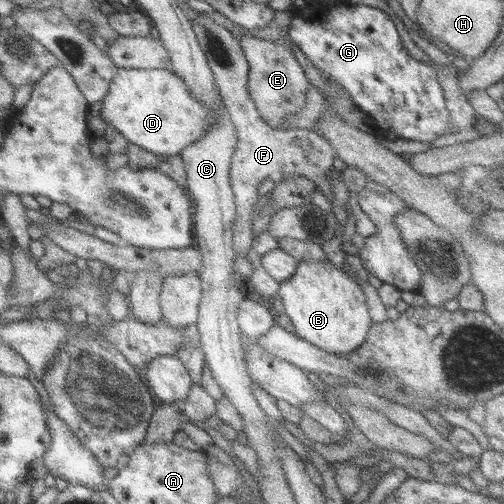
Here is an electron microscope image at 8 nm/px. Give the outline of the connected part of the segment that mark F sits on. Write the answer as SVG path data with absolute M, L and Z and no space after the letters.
M194 11L197 18L190 20L192 31L212 72L214 89L218 92L221 104L224 106L224 113L232 122L236 134L228 177L234 196L233 251L235 256L243 258L247 255L251 242L253 242L250 212L259 197L256 188L266 178L275 180L282 174L283 176L295 175L310 180L318 191L330 201L332 188L326 179L326 172L332 168L331 163L336 156L333 147L329 146L329 143L325 142L325 139L315 131L298 127L293 129L273 128L258 116L257 109L251 97L248 96L247 75L249 69L238 41L233 38L231 31L225 29L225 25L214 23L211 19L201 16L201 12Z

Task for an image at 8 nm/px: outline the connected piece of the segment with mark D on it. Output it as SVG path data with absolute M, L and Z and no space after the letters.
M169 67L149 70L118 68L100 102L101 116L107 127L134 146L164 158L179 154L214 122L212 114L191 96L185 83Z

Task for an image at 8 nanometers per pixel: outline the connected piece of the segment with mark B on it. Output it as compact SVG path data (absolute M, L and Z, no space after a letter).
M297 262L293 275L279 283L277 298L281 301L279 309L289 318L294 335L329 354L349 354L365 340L371 324L365 304L363 292L355 278L350 278L341 270L337 270L329 262Z

